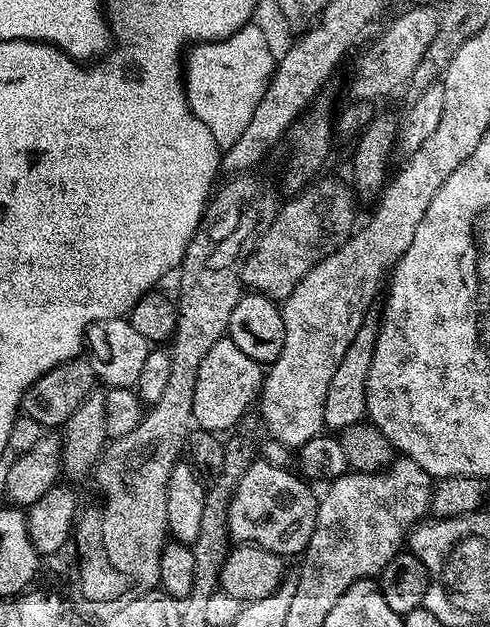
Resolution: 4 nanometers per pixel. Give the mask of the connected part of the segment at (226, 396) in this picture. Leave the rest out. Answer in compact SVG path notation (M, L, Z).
M223 338L219 342L215 342L215 346L211 346L211 350L207 350L207 354L203 357L203 362L199 366L199 378L195 378L195 398L193 399L193 423L198 428L207 430L208 432L215 432L218 434L225 434L228 428L233 428L241 420L241 415L248 410L249 407L254 407L255 401L261 395L261 381L263 379L262 365L256 364L247 354L243 354L243 350L239 350L239 346L235 346L235 342L228 338Z

